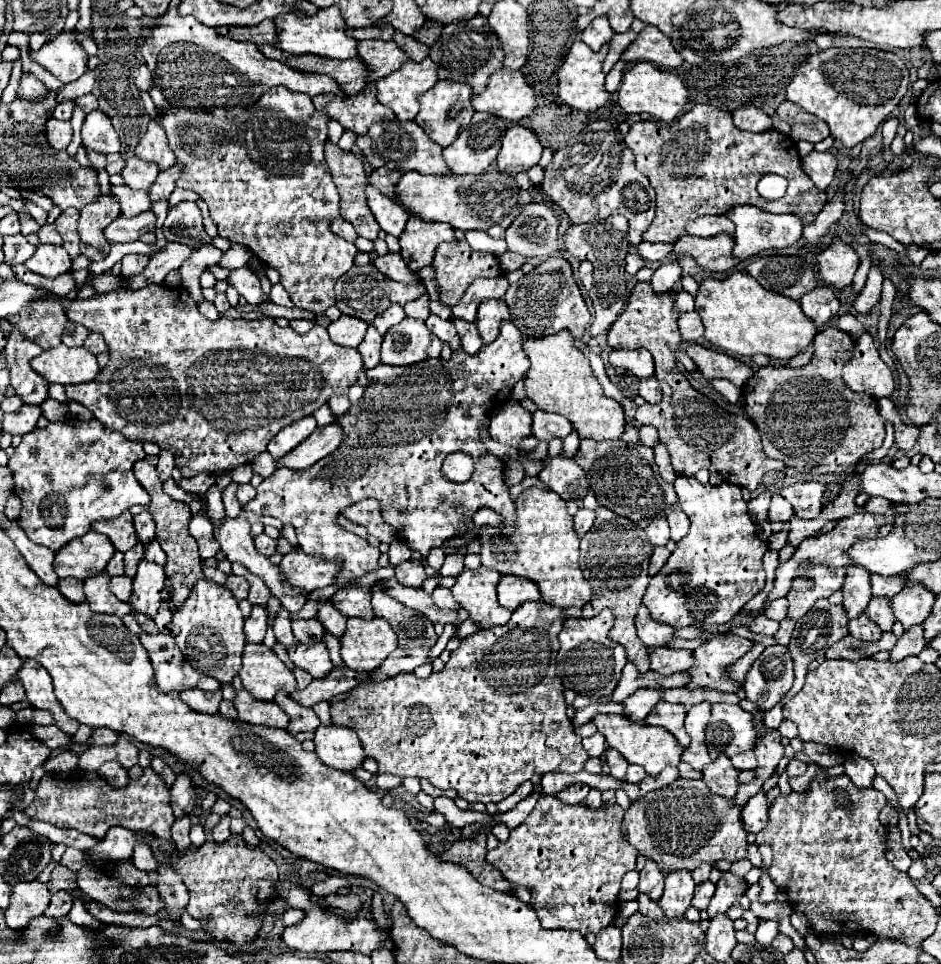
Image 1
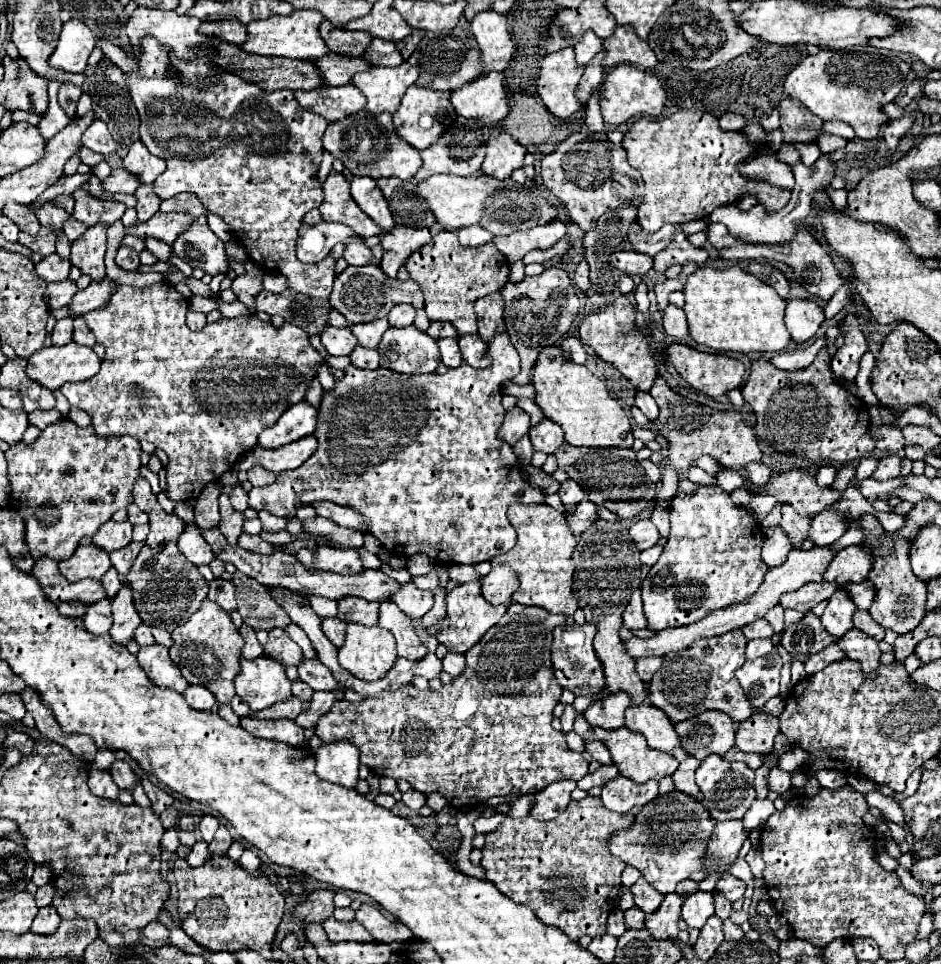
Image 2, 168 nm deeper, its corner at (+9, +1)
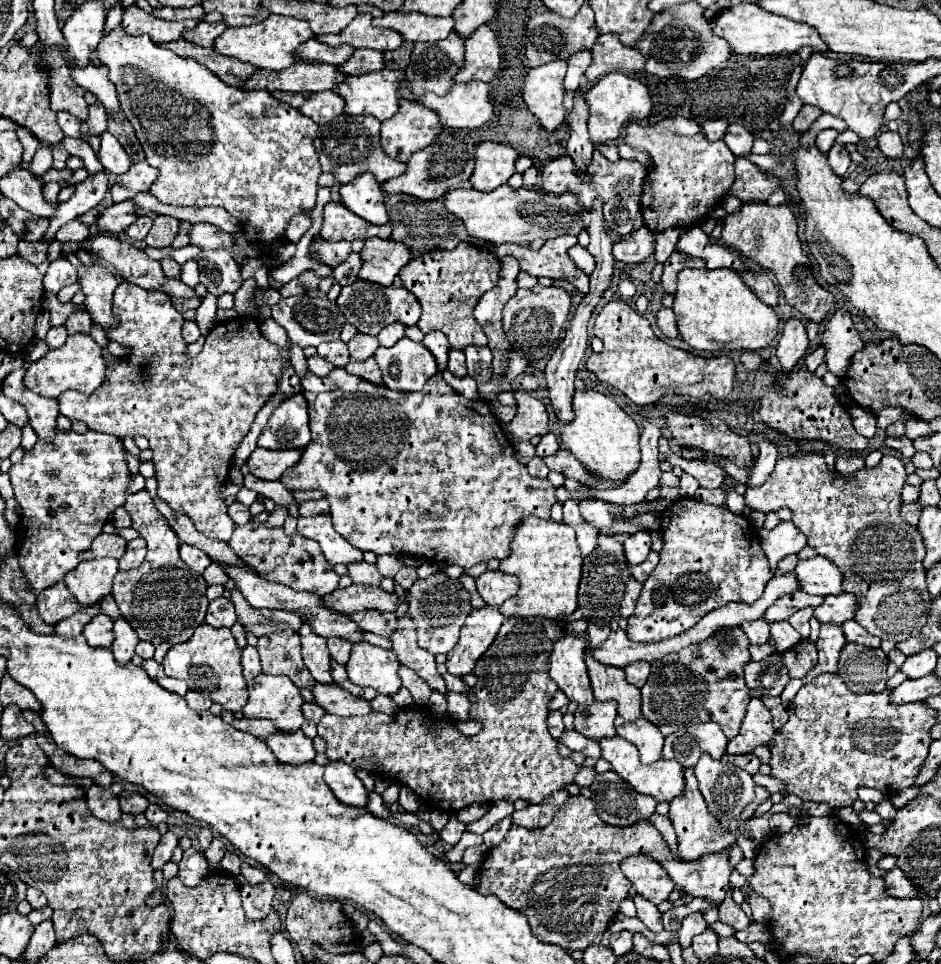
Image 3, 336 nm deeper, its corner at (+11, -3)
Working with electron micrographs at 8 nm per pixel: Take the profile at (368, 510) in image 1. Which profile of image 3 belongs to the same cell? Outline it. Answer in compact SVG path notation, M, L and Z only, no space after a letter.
M325 498L299 504L299 516L315 516L315 514L327 514L327 512L329 512L329 504Z

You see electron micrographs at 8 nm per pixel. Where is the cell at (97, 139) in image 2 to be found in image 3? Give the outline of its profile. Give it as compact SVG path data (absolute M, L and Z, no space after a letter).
M103 132L101 134L101 150L99 150L99 162L103 164L103 168L111 174L123 174L127 172L127 168L131 166L131 160L125 152L125 148L119 144L119 140L109 134Z

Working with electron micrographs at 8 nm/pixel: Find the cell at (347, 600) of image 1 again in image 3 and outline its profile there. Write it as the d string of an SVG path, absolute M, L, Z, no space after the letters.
M363 610L349 616L357 622L357 626L365 632L373 632L377 636L391 636L397 628L397 616L393 612L379 612L379 610Z

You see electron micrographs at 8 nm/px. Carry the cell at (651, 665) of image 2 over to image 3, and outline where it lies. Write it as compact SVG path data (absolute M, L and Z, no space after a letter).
M635 662L635 664L629 664L629 666L625 668L625 680L627 680L629 684L635 684L635 686L641 688L641 686L645 684L647 676L649 676L649 668L651 668L649 662Z

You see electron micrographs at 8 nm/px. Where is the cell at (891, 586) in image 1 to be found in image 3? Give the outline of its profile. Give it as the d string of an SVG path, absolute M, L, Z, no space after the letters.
M841 592L837 596L825 596L825 602L815 608L815 618L821 624L837 624L841 626L843 622L851 620L857 610L857 600L855 596Z

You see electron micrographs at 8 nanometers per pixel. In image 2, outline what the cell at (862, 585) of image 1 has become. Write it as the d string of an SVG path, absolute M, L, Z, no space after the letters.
M839 586L821 616L821 624L829 634L833 634L835 638L841 638L849 628L853 628L855 610L857 606L853 604L853 600L849 600L849 594L845 592L845 588Z

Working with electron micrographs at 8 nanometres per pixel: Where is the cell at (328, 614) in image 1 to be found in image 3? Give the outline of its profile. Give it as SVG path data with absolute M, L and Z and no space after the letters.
M331 638L331 640L327 640L327 648L329 648L329 654L331 654L331 658L335 662L339 662L343 666L347 664L349 654L351 654L351 644L347 640L343 640L343 638Z

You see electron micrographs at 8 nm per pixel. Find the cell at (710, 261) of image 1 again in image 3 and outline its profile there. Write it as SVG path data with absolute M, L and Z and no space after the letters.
M745 202L737 212L727 214L721 240L741 256L751 258L763 268L771 270L777 276L779 288L785 294L787 304L797 308L807 320L821 322L825 314L833 310L835 298L813 278L811 268L807 266L805 252L801 250L801 242L797 238L797 220L785 204L769 206L765 202Z

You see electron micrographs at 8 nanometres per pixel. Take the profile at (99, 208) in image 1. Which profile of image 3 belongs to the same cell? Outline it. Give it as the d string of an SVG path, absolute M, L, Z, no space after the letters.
M83 264L79 268L79 284L83 286L83 292L87 296L83 304L93 324L101 326L103 330L111 328L111 324L115 324L115 316L111 316L111 308L113 308L115 288L119 286L117 276L101 264L91 264L91 266Z

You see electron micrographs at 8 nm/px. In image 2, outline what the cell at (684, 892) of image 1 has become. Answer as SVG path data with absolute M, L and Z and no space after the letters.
M679 892L665 894L661 908L657 908L657 912L653 912L653 916L645 918L645 926L649 928L653 938L677 940L677 932L679 932L677 922L681 920L679 910L681 910L683 900L685 900L685 896Z

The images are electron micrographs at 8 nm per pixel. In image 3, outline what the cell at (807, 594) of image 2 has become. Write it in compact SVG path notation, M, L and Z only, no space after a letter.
M797 590L793 594L787 594L787 596L781 596L779 600L775 600L775 604L767 608L763 620L781 622L781 620L787 620L791 614L795 614L801 608L819 606L819 604L823 604L823 596L811 596L811 594Z

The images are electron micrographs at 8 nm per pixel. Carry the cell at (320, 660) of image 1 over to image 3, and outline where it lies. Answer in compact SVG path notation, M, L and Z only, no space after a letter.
M315 684L311 690L315 694L315 702L329 714L347 718L347 716L367 716L373 712L367 700L349 694L345 688L339 688L337 684L329 686Z

